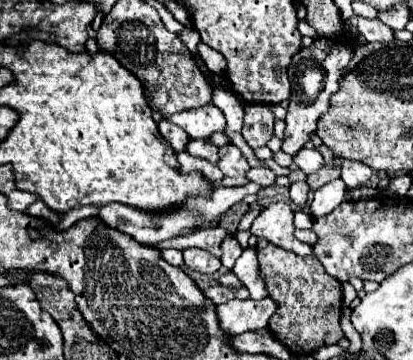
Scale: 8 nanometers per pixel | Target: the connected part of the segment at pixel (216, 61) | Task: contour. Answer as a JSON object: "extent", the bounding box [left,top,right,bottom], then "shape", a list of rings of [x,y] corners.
{"extent":[198,43,226,75],"shape":[[[204,43],[198,45],[198,51],[200,51],[200,57],[204,59],[206,67],[208,67],[214,75],[224,75],[224,73],[226,73],[226,59],[224,59],[218,51],[210,49],[210,47],[204,45]]]}

